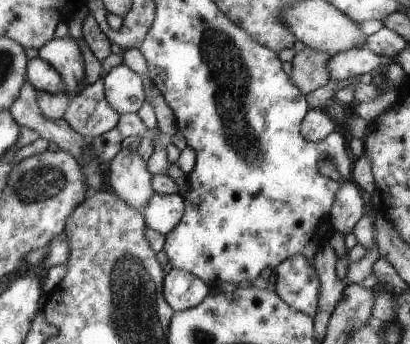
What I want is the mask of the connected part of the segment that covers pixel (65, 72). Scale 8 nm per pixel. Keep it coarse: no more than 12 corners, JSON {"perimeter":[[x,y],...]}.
{"perimeter":[[68,35],[38,58],[57,69],[69,97],[86,87],[82,53]]}

